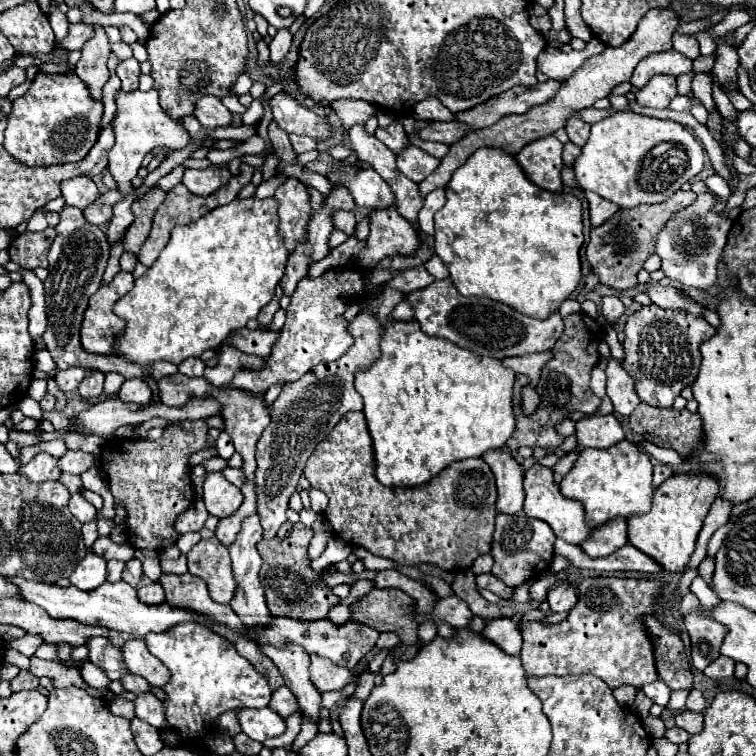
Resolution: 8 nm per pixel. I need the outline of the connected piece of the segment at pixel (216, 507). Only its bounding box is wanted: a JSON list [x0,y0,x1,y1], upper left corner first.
[202,472,242,518]

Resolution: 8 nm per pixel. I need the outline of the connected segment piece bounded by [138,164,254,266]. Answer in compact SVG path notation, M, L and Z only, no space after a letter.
M242 164L240 174L238 174L238 176L232 176L232 180L230 180L224 188L220 188L220 192L214 192L212 196L194 196L192 192L188 192L188 188L184 188L184 184L176 184L176 186L166 194L166 200L162 202L162 206L156 210L154 220L152 220L150 238L144 242L138 260L140 260L144 266L150 266L150 264L158 258L158 254L162 252L162 248L166 246L166 242L168 242L170 232L172 232L174 226L178 226L178 224L190 224L190 222L198 220L200 216L204 216L206 212L210 212L212 208L218 208L218 206L222 206L222 204L230 204L230 202L238 196L238 192L252 180L252 174L254 174L254 170L252 170L250 166L246 166L246 164Z

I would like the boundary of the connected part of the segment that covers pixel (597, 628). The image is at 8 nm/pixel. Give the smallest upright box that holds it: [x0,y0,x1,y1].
[522,578,666,688]

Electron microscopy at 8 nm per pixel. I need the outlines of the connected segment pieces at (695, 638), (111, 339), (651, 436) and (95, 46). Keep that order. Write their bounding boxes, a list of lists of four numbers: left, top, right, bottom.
[[684,608,726,670],[80,272,134,354],[630,404,704,456],[76,26,110,100]]

